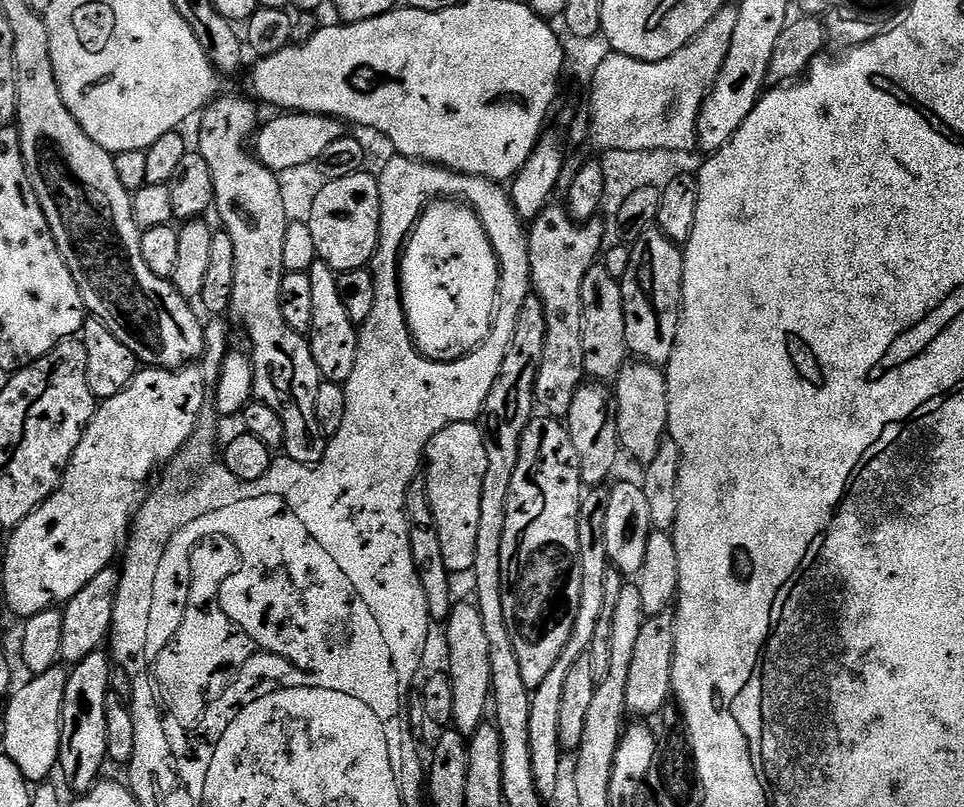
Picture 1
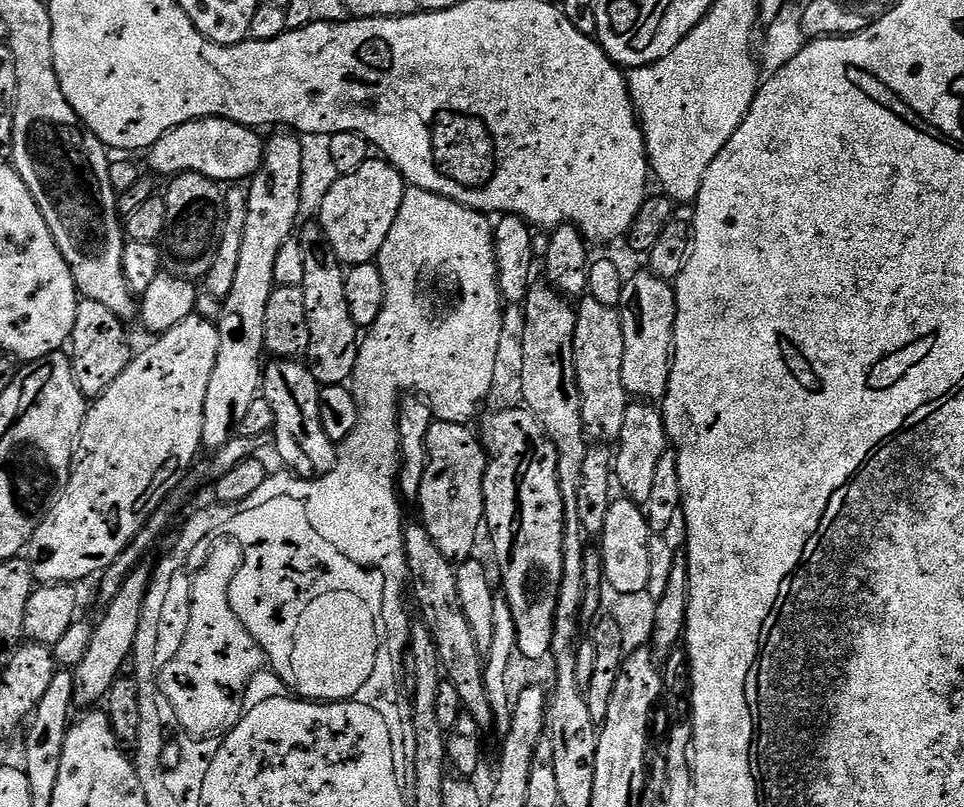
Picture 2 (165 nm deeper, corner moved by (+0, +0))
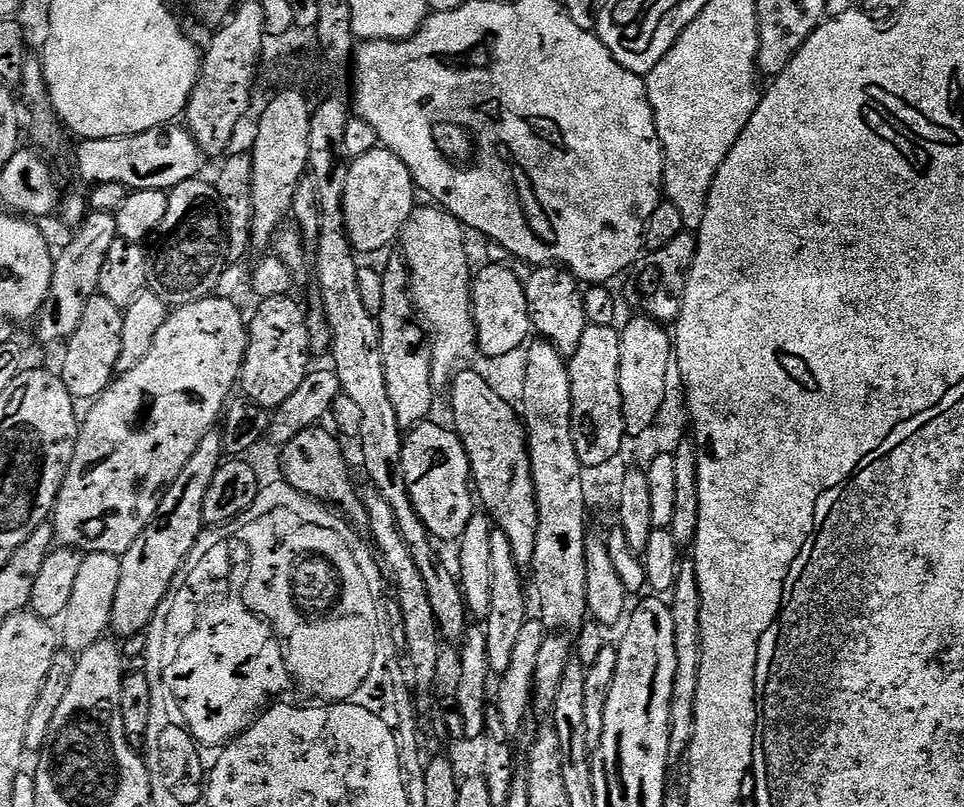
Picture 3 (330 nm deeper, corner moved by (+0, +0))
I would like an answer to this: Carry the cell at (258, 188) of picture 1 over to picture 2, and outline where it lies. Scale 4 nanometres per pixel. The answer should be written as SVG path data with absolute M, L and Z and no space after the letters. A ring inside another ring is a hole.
M272 358L267 361L262 372L262 396L274 406L274 418L276 426L276 452L285 469L291 470L301 478L312 478L325 476L336 465L337 445L322 430L322 414L318 414L318 402L320 401L321 384L313 378L307 363L296 358Z

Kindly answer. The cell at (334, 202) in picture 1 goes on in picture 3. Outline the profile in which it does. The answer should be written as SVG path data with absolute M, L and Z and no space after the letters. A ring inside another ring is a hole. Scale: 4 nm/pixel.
M378 146L370 150L370 154L362 154L362 158L352 160L347 170L344 217L353 248L364 254L380 252L391 244L395 245L418 207L418 189L410 170L406 170L406 162L388 148Z

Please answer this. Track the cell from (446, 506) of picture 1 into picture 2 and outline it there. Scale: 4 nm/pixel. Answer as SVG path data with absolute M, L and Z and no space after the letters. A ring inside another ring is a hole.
M436 420L431 426L430 426L430 434L428 435L428 465L426 466L426 474L422 478L422 484L421 484L421 490L420 494L418 497L418 505L420 504L420 516L419 519L422 521L424 528L428 531L430 534L430 538L434 538L434 546L438 546L438 550L442 550L442 555L447 558L449 562L451 562L454 566L461 564L462 562L466 562L467 560L473 559L477 555L476 552L476 539L479 538L480 536L480 528L482 532L482 525L485 523L485 518L484 518L484 475L486 474L486 470L488 469L488 461L490 459L489 453L486 451L481 437L479 435L476 436L474 433L472 433L473 429L469 427L467 424L455 424L454 422L446 422L445 420Z

